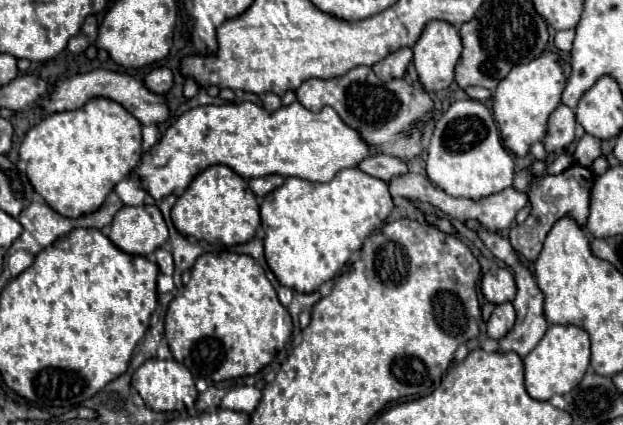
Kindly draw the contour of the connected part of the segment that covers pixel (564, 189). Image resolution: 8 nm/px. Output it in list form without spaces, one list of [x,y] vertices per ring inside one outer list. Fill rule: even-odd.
[[[534,162],[530,166],[530,172],[536,176],[536,182],[532,184],[530,192],[528,192],[528,198],[532,202],[532,212],[530,216],[526,218],[526,222],[520,226],[512,226],[510,228],[510,244],[512,248],[524,256],[526,260],[534,262],[542,250],[542,244],[544,244],[544,238],[546,234],[550,232],[550,228],[554,226],[556,220],[568,216],[572,218],[578,226],[586,226],[586,220],[588,220],[588,206],[590,206],[590,190],[592,190],[592,184],[594,184],[594,174],[584,168],[584,166],[570,166],[568,170],[564,170],[562,174],[558,176],[548,176],[546,174],[546,162]]]

